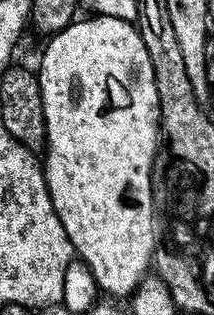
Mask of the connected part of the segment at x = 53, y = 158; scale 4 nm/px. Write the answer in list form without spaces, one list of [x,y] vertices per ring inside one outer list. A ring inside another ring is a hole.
[[[86,16],[81,20],[75,20],[65,26],[58,34],[49,39],[46,51],[42,54],[42,67],[37,67],[36,73],[40,92],[42,93],[42,107],[44,108],[44,120],[46,121],[46,144],[44,155],[44,173],[46,187],[52,200],[52,208],[56,216],[60,216],[60,224],[64,224],[64,232],[68,232],[68,240],[74,246],[74,253],[92,272],[94,285],[99,291],[106,294],[115,294],[116,297],[125,299],[133,295],[147,277],[152,266],[152,259],[156,251],[154,245],[154,199],[155,179],[151,177],[154,170],[155,158],[158,155],[160,145],[160,119],[158,117],[158,93],[156,92],[156,80],[152,60],[148,60],[148,48],[144,48],[144,40],[138,32],[134,22],[125,22],[112,16]]]

